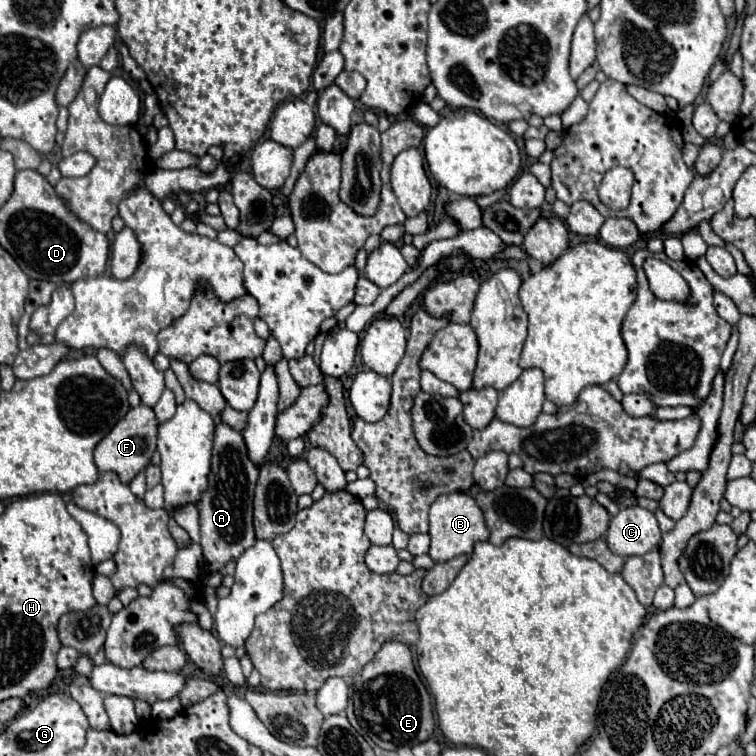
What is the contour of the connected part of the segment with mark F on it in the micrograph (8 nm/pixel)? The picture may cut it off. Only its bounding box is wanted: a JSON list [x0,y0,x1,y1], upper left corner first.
[94,404,156,484]

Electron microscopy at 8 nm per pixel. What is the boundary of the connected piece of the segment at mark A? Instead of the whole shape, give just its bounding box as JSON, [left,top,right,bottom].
[196,422,258,570]

